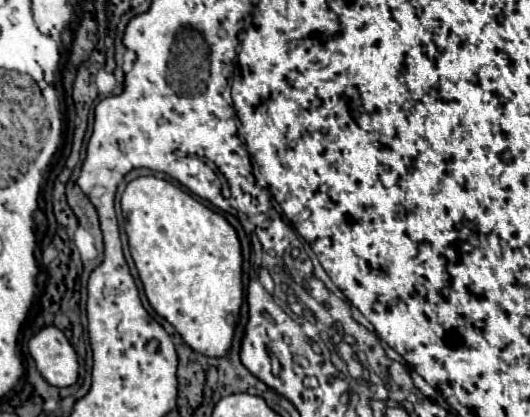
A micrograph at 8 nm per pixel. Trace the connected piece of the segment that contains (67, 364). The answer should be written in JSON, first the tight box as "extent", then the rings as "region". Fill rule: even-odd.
{"extent":[28,326,78,386],"region":[[[44,326],[28,342],[30,356],[36,362],[40,374],[52,386],[72,386],[78,380],[78,358],[64,336],[56,326]]]}

